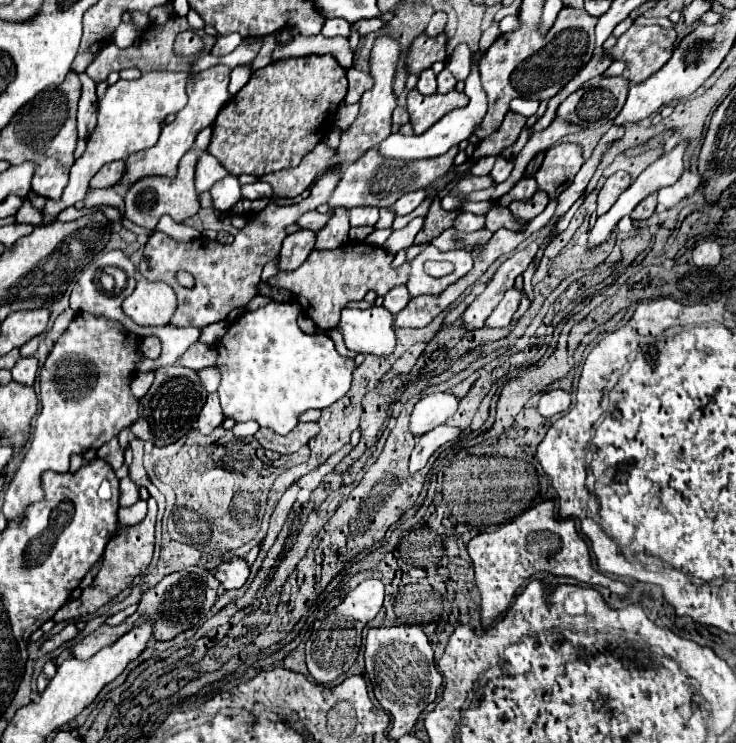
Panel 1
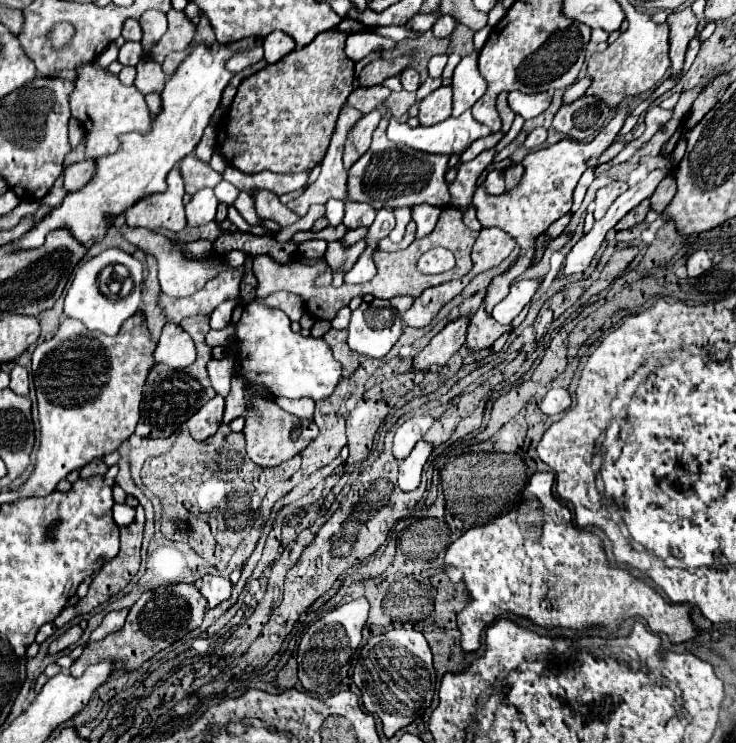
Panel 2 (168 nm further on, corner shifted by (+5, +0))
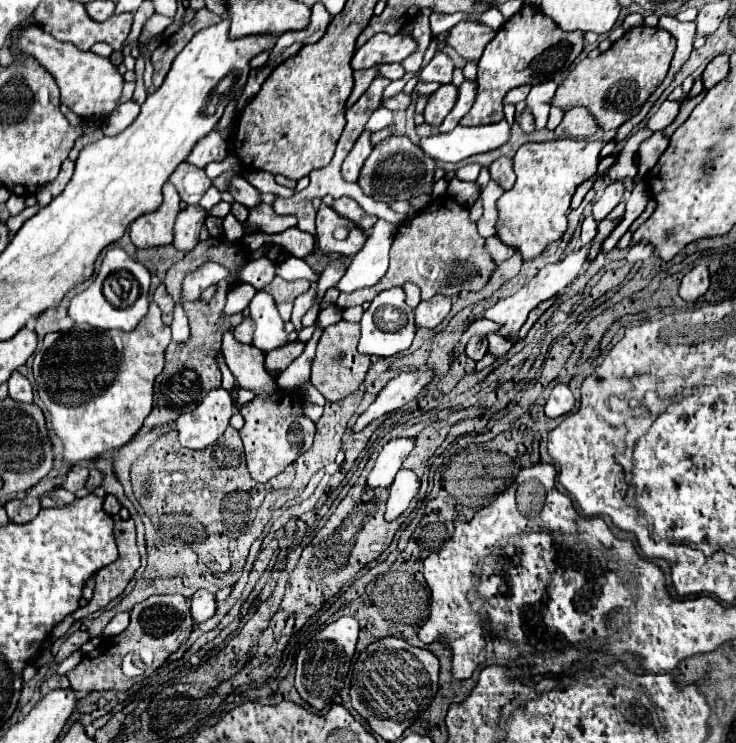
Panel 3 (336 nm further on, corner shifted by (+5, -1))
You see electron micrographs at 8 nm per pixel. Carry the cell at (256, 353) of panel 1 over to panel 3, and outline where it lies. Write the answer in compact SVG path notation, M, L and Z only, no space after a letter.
M259 290L255 298L251 300L249 318L255 324L253 346L257 346L261 352L271 352L289 342L287 332L285 332L285 322L281 320L275 308L275 302L263 290Z

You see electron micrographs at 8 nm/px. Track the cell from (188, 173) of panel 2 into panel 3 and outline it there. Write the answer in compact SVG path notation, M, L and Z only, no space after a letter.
M181 162L169 180L177 188L181 200L185 204L199 204L203 194L211 188L211 180L207 178L205 170L193 166L189 162Z

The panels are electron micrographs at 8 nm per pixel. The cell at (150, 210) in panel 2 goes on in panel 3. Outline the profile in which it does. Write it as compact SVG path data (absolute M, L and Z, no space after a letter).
M167 182L163 186L163 204L155 212L143 214L131 222L131 226L129 226L131 242L137 248L171 244L175 218L181 210L179 204L181 204L181 198L179 198L175 186L171 182Z

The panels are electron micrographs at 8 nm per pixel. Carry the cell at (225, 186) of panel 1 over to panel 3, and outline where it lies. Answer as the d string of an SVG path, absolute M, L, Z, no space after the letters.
M193 204L193 206L187 206L185 210L181 210L177 216L177 222L175 222L173 246L177 250L189 252L199 242L199 232L205 224L205 218L207 218L207 210L199 204Z

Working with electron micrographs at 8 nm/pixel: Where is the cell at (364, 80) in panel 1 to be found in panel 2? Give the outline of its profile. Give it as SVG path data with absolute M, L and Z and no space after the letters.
M375 85L375 87L369 87L369 89L363 89L363 87L357 87L349 99L347 99L347 105L353 105L355 109L363 111L363 113L369 113L377 107L381 107L391 95L391 89L383 87L383 85Z

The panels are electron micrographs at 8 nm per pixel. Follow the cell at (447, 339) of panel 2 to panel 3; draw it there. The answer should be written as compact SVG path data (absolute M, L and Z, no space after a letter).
M415 370L401 372L395 378L391 378L387 386L379 392L375 402L357 418L353 430L361 430L375 418L381 418L383 414L389 414L411 402L421 392L421 388L425 388L433 380L433 376L435 376L433 370Z

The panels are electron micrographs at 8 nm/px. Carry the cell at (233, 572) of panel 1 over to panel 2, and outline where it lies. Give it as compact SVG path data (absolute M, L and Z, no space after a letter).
M205 575L199 583L197 589L201 591L201 595L207 599L209 609L217 607L221 601L231 597L231 583L225 577L215 577L215 575Z

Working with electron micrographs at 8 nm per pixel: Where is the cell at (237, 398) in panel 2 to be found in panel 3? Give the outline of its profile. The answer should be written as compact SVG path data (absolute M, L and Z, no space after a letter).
M297 340L297 342L289 342L283 348L271 350L265 354L267 358L267 372L277 372L277 370L285 370L301 352L305 350L305 342Z

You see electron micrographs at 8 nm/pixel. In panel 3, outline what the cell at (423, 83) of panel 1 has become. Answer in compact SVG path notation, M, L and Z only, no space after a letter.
M389 64L389 66L379 66L379 74L389 80L399 80L399 78L403 78L405 70L401 64Z

